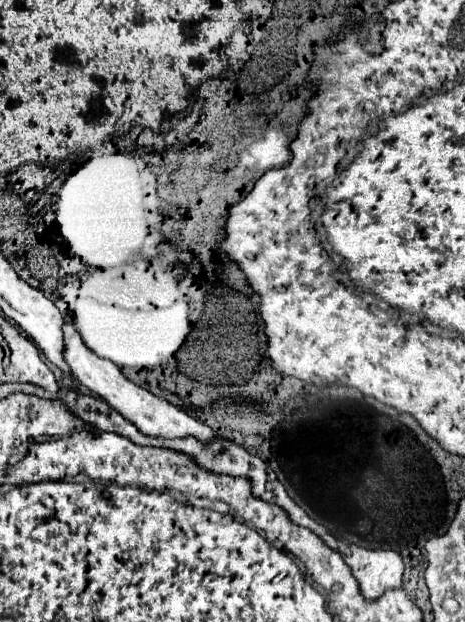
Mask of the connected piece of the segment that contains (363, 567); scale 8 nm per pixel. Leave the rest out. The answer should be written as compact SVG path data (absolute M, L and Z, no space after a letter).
M347 545L343 559L351 567L353 577L359 581L367 599L377 599L387 589L401 587L405 565L397 551Z

